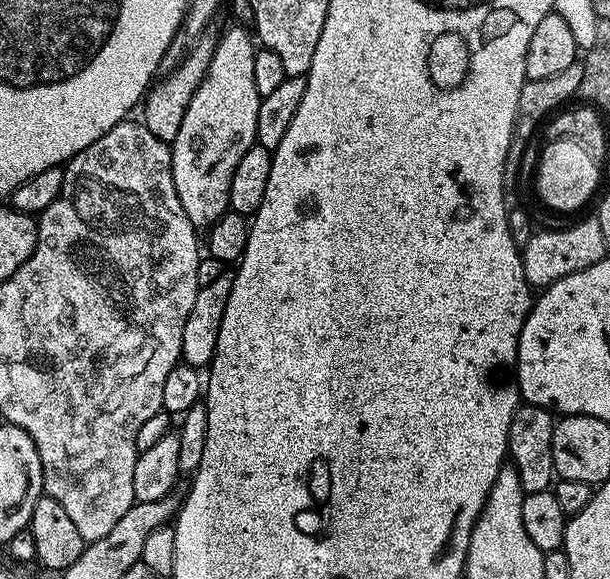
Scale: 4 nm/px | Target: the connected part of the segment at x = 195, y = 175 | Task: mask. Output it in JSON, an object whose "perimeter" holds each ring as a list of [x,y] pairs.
{"perimeter":[[[231,25],[223,36],[218,36],[207,76],[201,81],[197,93],[193,93],[193,101],[189,101],[189,109],[185,109],[185,121],[181,121],[175,142],[170,144],[173,185],[177,189],[177,197],[181,197],[185,217],[189,217],[197,229],[213,226],[229,210],[229,181],[233,181],[233,169],[237,169],[237,161],[245,157],[247,150],[256,146],[257,109],[261,98],[257,85],[253,85],[256,50],[256,40],[246,26]]]}

